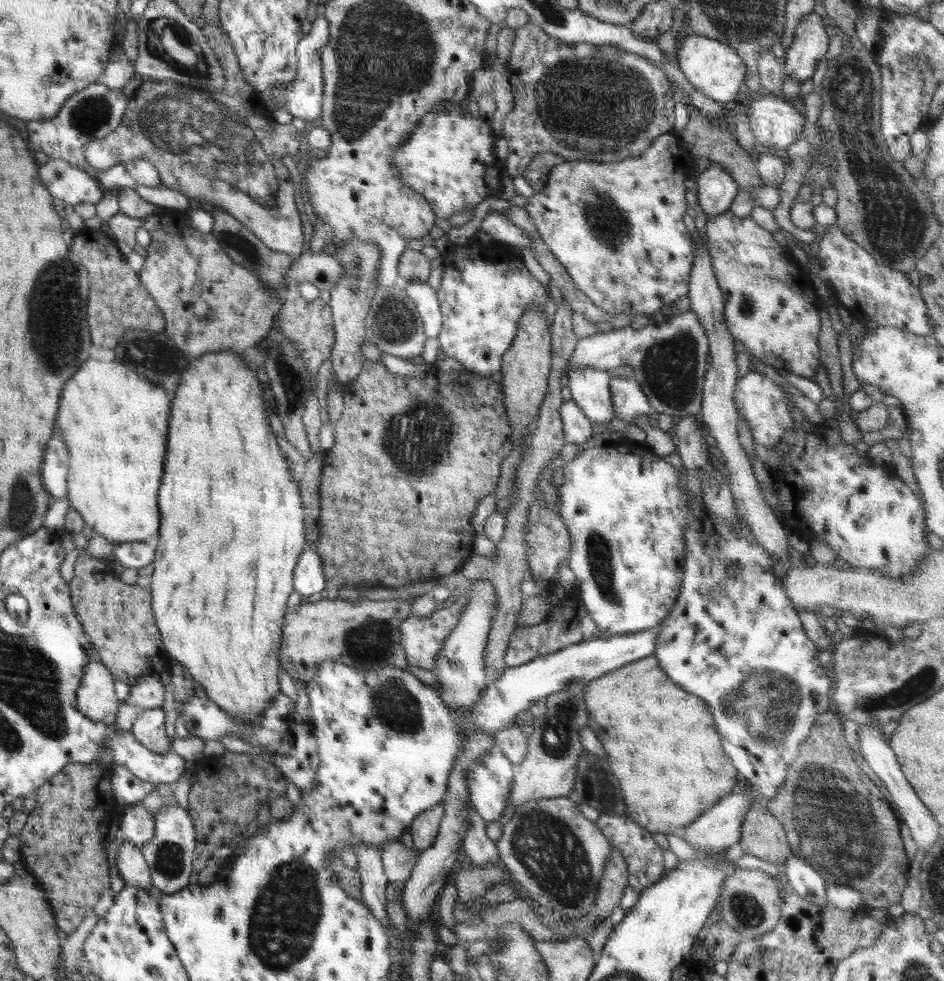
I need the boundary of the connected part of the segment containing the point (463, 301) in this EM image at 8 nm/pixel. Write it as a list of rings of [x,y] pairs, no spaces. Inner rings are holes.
[[[477,235],[465,245],[442,254],[444,275],[438,292],[435,292],[443,318],[442,330],[437,336],[440,349],[462,363],[465,371],[480,378],[487,378],[501,370],[502,355],[512,346],[522,313],[535,308],[543,310],[547,297],[544,286],[527,270],[520,258],[506,263],[492,255],[490,260],[484,249],[484,240]]]

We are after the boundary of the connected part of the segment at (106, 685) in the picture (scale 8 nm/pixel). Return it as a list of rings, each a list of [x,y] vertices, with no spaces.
[[[92,651],[92,660],[88,663],[88,676],[84,676],[84,688],[80,688],[80,713],[84,712],[91,720],[104,722],[108,725],[115,725],[119,717],[119,708],[122,701],[116,697],[114,692],[114,674],[111,669],[100,659],[98,651]]]

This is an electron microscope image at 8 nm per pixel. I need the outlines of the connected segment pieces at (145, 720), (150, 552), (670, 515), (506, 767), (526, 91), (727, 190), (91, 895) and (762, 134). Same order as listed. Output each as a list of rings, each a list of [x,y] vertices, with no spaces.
[[[162,708],[150,709],[135,715],[131,732],[142,745],[154,753],[173,752],[165,730],[165,715]]]
[[[153,536],[144,542],[122,542],[115,545],[113,551],[115,558],[120,561],[124,569],[136,571],[143,566],[148,566],[156,558],[158,536]]]
[[[614,442],[614,444],[608,443],[602,446],[586,448],[586,450],[580,452],[564,466],[563,478],[564,483],[558,488],[561,504],[559,513],[566,526],[568,526],[568,536],[570,537],[568,564],[578,580],[584,606],[597,624],[598,630],[606,632],[606,634],[627,635],[652,628],[664,621],[672,610],[678,594],[680,594],[680,584],[682,584],[684,574],[684,552],[686,552],[684,530],[686,530],[688,518],[691,516],[686,495],[682,493],[680,484],[678,484],[678,468],[664,461],[663,457],[658,456],[644,442],[634,442],[634,444],[617,444]]]
[[[495,746],[467,775],[470,803],[486,822],[498,822],[513,786],[514,768]]]
[[[528,20],[525,26],[516,29],[515,39],[513,42],[512,52],[507,64],[505,65],[505,73],[508,76],[508,82],[513,92],[514,108],[504,117],[502,121],[503,137],[508,140],[508,155],[504,160],[505,170],[512,177],[523,176],[524,171],[534,159],[534,155],[538,155],[544,151],[552,151],[563,161],[571,160],[594,160],[594,162],[612,162],[612,160],[624,160],[626,158],[640,156],[652,141],[658,136],[673,132],[674,127],[674,101],[671,99],[670,83],[667,76],[662,72],[662,68],[658,68],[656,64],[652,64],[648,58],[638,56],[633,52],[628,52],[624,48],[620,48],[612,44],[594,45],[592,43],[565,43],[564,40],[547,36],[538,26],[531,24]]]
[[[718,162],[700,171],[697,186],[697,198],[706,220],[712,220],[729,210],[739,191],[734,178]]]
[[[72,763],[62,769],[50,782],[36,790],[36,805],[20,831],[20,855],[30,870],[30,875],[47,894],[54,909],[56,924],[68,935],[78,924],[94,910],[94,904],[100,900],[100,894],[110,888],[110,868],[104,858],[104,844],[100,835],[100,826],[104,820],[118,808],[112,790],[112,768],[100,763]]]
[[[767,93],[752,101],[748,117],[756,142],[771,151],[786,149],[798,140],[805,122],[805,115],[790,101]]]

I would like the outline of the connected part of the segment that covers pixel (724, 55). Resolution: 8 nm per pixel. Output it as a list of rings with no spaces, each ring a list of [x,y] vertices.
[[[690,33],[684,40],[684,46],[676,50],[675,56],[680,71],[696,87],[696,91],[723,105],[736,103],[746,76],[746,65],[733,48],[719,40]]]

